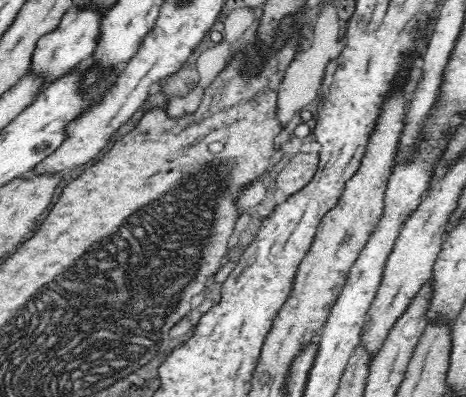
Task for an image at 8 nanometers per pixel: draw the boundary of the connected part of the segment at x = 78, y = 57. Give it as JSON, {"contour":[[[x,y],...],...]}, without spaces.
{"contour":[[[85,2],[81,5],[74,5],[62,18],[60,26],[56,30],[52,30],[49,34],[42,36],[32,56],[32,64],[30,69],[34,69],[34,73],[46,77],[46,82],[55,81],[70,69],[88,61],[96,52],[98,42],[101,40],[103,32],[102,20],[106,16],[106,11],[102,7],[96,7],[94,2]]]}

